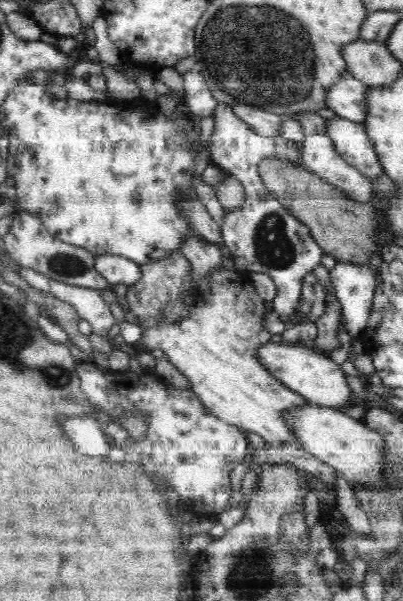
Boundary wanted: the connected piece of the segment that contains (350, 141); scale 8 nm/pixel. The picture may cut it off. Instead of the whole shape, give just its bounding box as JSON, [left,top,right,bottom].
[325,117,383,182]

